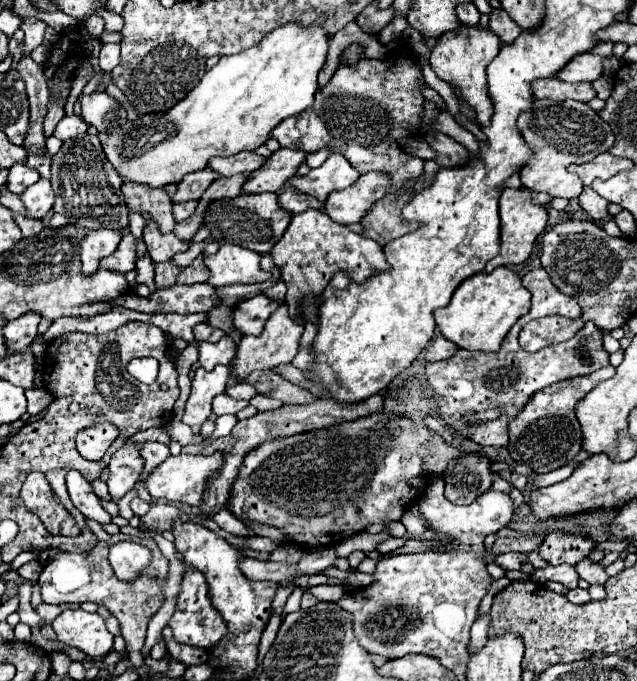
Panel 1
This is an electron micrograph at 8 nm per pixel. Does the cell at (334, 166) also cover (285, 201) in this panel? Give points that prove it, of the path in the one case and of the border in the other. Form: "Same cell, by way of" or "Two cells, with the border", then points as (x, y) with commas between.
Two cells, with the border (284, 188), (296, 189), (296, 192), (309, 194), (310, 196), (317, 198), (321, 203), (324, 203)

